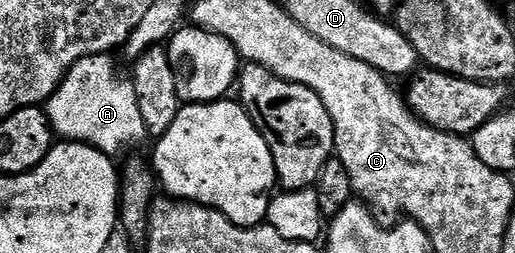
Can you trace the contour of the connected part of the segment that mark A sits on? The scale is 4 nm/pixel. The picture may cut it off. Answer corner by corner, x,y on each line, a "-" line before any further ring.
112,54
92,55
80,59
65,75
65,80
57,87
57,92
49,98
47,114
49,124
62,140
75,143
87,143
91,147
110,157
118,157
128,147
133,147
147,132
143,125
143,113
139,113
139,97
135,97
135,89
128,74
121,75

